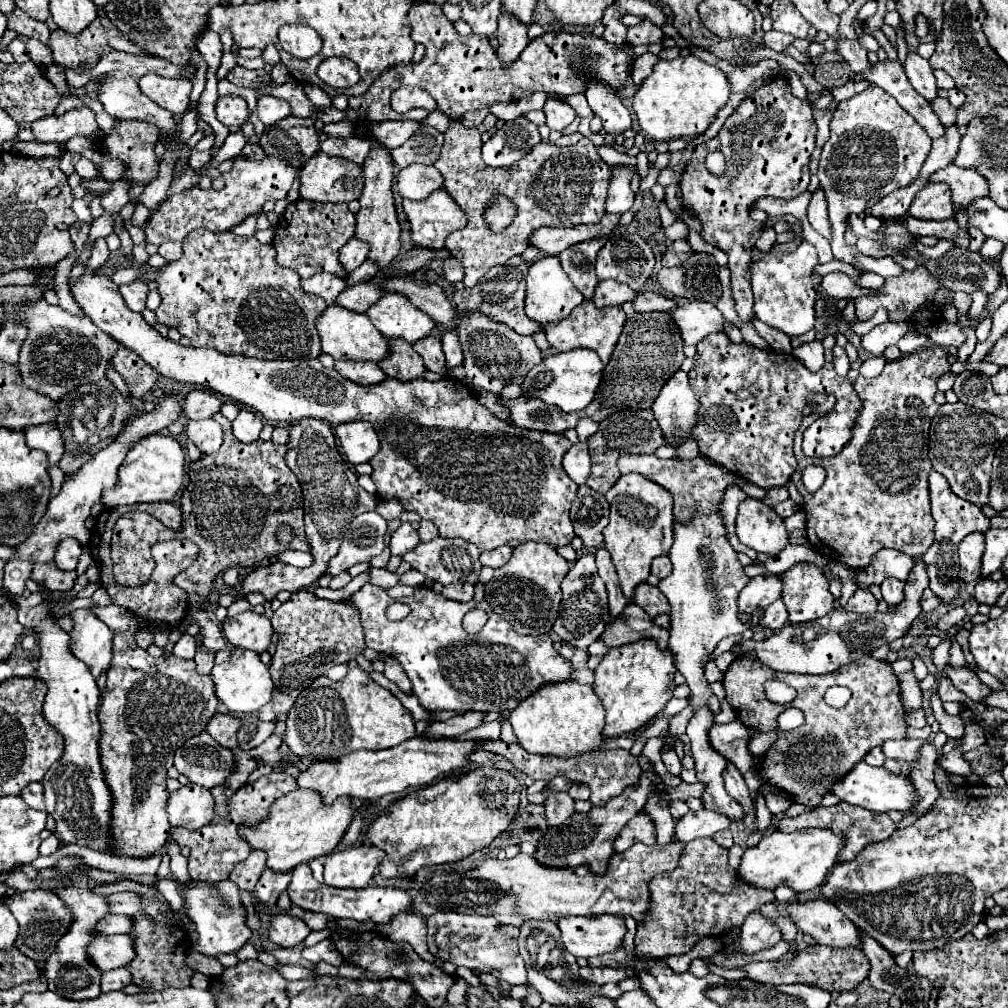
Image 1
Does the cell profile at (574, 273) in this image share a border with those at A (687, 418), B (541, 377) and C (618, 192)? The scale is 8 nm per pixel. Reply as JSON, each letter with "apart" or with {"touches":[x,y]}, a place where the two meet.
{"A":"apart","B":"apart","C":"apart"}

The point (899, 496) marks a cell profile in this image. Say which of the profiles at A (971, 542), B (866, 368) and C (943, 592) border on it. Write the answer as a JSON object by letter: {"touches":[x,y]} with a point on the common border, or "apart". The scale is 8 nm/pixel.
{"A":"apart","B":{"touches":[875,375]},"C":{"touches":[931,516]}}

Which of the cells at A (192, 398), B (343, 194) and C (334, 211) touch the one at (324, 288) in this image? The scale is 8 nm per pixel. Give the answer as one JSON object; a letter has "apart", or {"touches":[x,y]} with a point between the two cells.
{"A":"apart","B":"apart","C":{"touches":[327,274]}}

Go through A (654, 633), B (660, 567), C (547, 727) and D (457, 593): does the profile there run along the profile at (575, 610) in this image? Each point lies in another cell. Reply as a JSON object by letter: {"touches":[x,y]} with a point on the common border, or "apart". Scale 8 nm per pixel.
{"A":{"touches":[604,630]},"B":"apart","C":"apart","D":"apart"}

